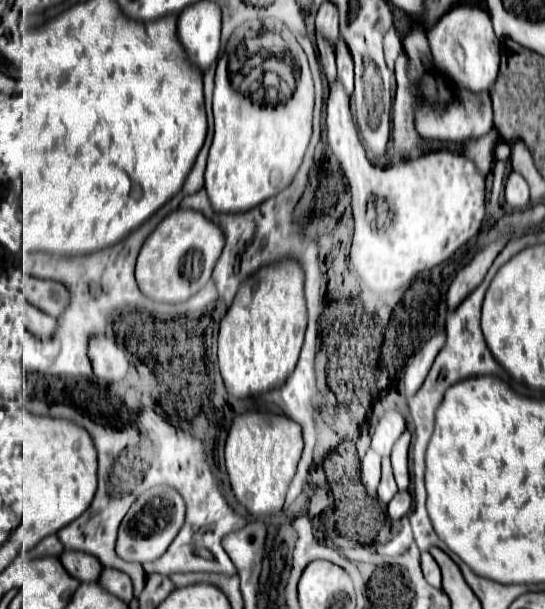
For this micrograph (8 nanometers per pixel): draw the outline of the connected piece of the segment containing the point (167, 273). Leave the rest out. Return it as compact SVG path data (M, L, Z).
M182 208L174 210L156 226L140 250L136 264L136 282L140 292L156 302L186 302L202 286L206 286L222 254L222 248L222 230L204 214Z

